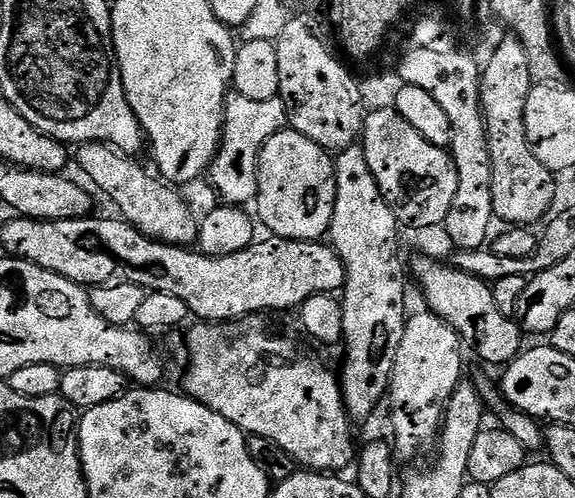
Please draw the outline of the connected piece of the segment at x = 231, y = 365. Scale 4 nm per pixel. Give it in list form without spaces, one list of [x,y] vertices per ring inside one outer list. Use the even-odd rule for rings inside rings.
[[[251,317],[245,324],[211,324],[199,321],[185,331],[190,363],[182,378],[181,389],[200,404],[220,412],[224,420],[236,424],[247,436],[266,437],[277,449],[294,458],[299,467],[310,472],[342,472],[356,458],[356,445],[350,435],[352,419],[342,403],[340,378],[290,338],[273,334],[263,319]]]

